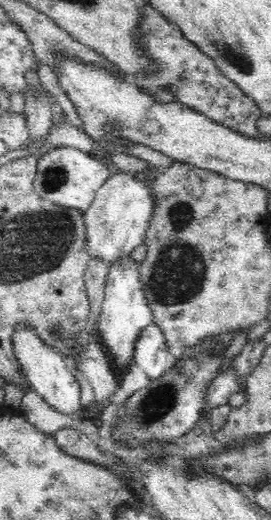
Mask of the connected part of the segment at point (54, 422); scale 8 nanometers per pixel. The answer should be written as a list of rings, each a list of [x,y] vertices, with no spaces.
[[[29,389],[17,408],[23,417],[27,418],[33,427],[45,434],[53,435],[61,428],[71,428],[86,434],[94,442],[99,439],[97,426],[93,420],[79,415],[61,414],[57,409],[49,406],[35,389]]]

